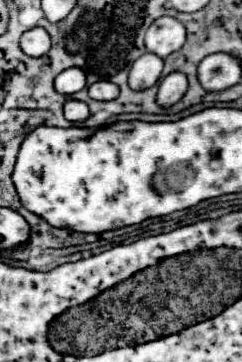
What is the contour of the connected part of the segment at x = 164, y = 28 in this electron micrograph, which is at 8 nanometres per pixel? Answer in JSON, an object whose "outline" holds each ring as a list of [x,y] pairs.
{"outline":[[[169,16],[157,18],[145,34],[147,52],[157,54],[159,58],[167,58],[169,54],[177,52],[183,44],[185,44],[185,28],[179,20]]]}

